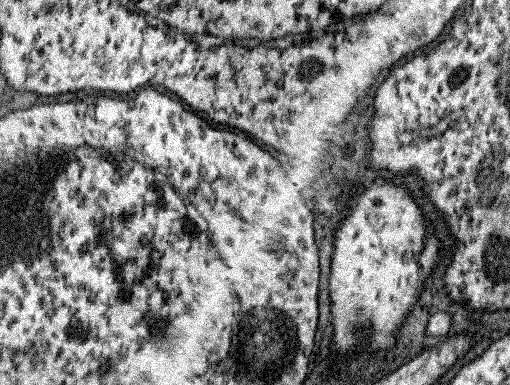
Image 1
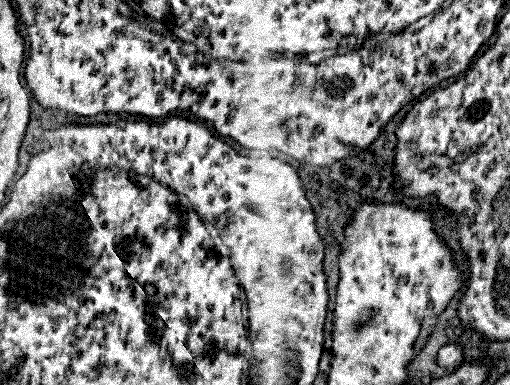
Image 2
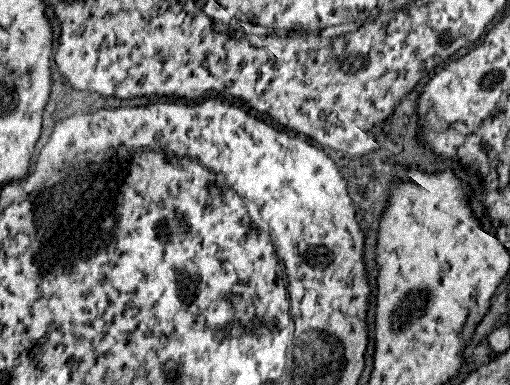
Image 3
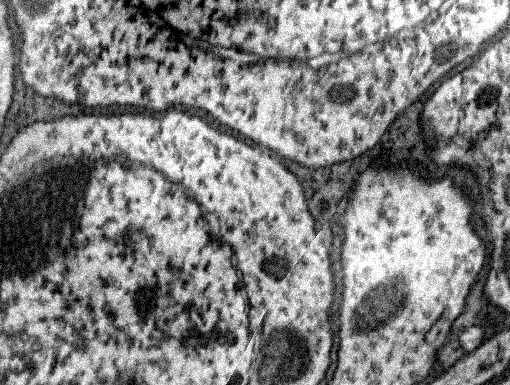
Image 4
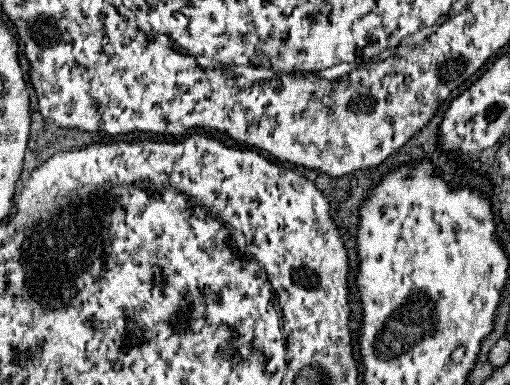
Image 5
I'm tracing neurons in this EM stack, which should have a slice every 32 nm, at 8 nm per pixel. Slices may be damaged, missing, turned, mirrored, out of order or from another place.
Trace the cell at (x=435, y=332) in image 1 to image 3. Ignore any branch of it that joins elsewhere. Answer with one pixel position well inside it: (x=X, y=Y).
(x=499, y=340)

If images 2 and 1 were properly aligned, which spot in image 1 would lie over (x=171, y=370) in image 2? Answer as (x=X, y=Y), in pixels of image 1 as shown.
(x=143, y=328)

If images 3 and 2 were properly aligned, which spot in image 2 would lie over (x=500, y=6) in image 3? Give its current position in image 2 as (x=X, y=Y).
(x=489, y=38)

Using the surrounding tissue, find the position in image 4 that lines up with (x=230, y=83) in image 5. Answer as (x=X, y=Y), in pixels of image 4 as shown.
(x=215, y=65)

